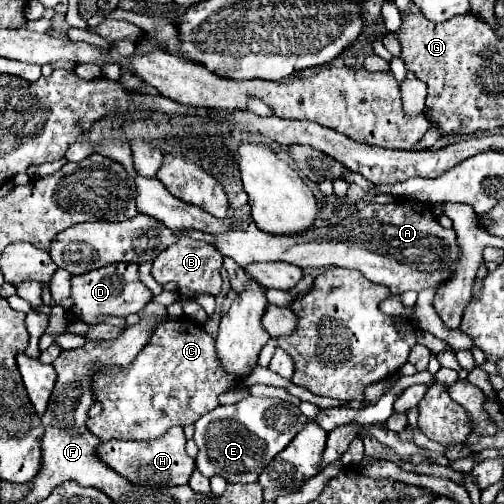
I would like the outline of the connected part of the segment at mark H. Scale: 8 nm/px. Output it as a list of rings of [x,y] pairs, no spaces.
[[[173,426],[169,432],[165,432],[161,438],[151,440],[151,442],[139,442],[139,440],[107,440],[99,448],[99,458],[131,480],[133,484],[143,484],[143,486],[179,486],[187,484],[193,470],[195,462],[193,458],[185,452],[185,436],[181,426]]]

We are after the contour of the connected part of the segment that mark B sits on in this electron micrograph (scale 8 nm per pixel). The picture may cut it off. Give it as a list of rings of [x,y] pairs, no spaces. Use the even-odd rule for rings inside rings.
[[[187,236],[179,238],[175,244],[171,244],[169,248],[165,248],[155,260],[153,260],[153,268],[151,274],[159,284],[167,284],[167,282],[175,282],[179,294],[189,294],[189,296],[197,296],[203,292],[209,292],[213,296],[217,296],[221,292],[221,266],[223,266],[223,256],[219,254],[219,250],[215,250],[211,244],[201,242],[201,240],[191,240]]]

